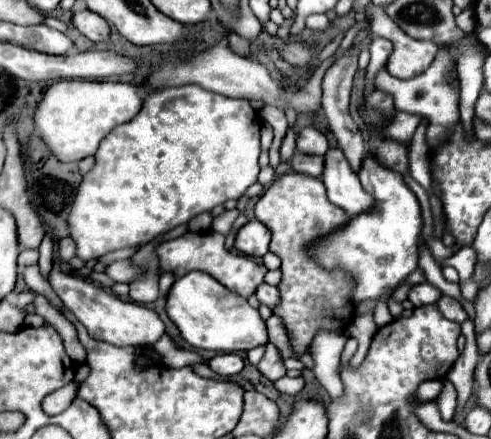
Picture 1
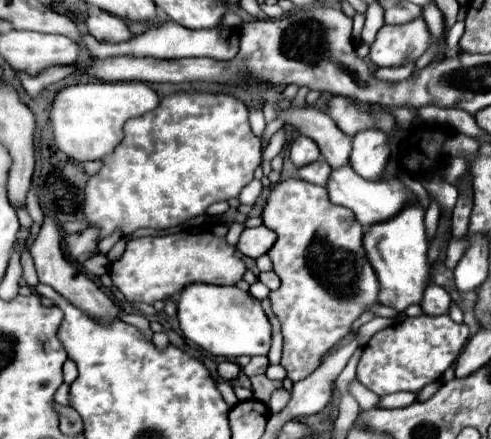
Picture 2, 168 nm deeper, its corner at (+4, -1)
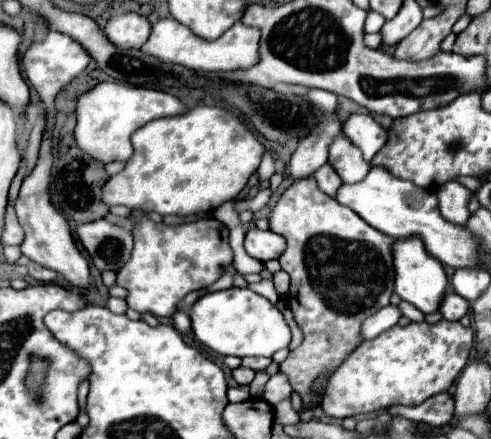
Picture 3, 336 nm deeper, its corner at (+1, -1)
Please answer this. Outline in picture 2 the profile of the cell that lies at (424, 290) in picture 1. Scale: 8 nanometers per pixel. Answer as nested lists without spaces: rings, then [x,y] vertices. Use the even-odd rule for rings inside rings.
[[[429,284],[425,294],[423,294],[423,302],[421,302],[421,308],[425,314],[429,316],[441,316],[441,314],[447,314],[449,308],[451,308],[451,296],[437,284]]]

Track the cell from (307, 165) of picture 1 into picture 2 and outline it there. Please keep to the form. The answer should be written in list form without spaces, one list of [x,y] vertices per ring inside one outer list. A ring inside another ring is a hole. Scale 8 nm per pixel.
[[[317,160],[317,162],[307,164],[307,166],[297,170],[297,176],[301,180],[307,180],[307,182],[317,184],[317,186],[325,186],[329,180],[329,174],[331,174],[331,166],[325,160]]]

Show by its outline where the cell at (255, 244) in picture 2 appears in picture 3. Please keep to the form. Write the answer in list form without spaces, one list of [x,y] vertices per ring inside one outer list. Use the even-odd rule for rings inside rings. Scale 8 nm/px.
[[[250,228],[246,232],[244,248],[252,258],[256,258],[260,262],[268,262],[272,258],[278,258],[284,252],[286,240],[280,238],[280,234],[274,234],[272,230]]]

